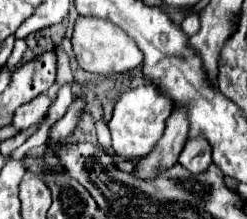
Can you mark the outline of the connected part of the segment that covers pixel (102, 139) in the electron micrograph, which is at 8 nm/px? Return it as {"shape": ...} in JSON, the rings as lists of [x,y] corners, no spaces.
{"shape":[[[99,119],[95,123],[95,126],[98,144],[103,147],[104,150],[109,150],[111,148],[111,135],[107,124],[104,123],[103,119]]]}

